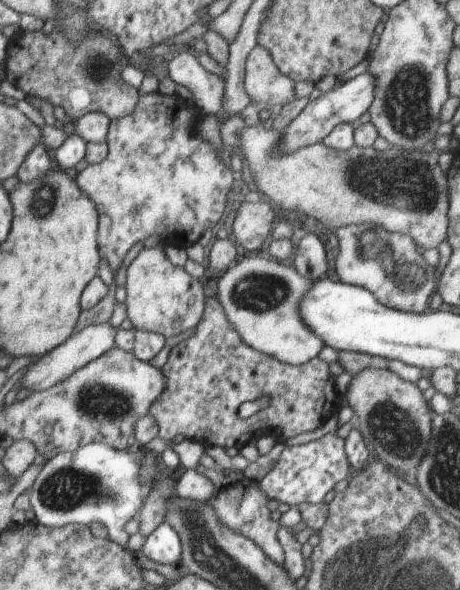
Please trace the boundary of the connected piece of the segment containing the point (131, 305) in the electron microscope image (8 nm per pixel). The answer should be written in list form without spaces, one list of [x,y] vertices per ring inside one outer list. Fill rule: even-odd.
[[[161,243],[158,247],[142,248],[126,269],[125,277],[125,306],[126,317],[133,325],[134,331],[154,332],[162,337],[174,337],[182,333],[185,329],[195,327],[199,323],[202,315],[202,301],[204,301],[204,291],[202,285],[198,283],[200,279],[192,279],[181,267],[174,267],[164,257],[164,250]]]

